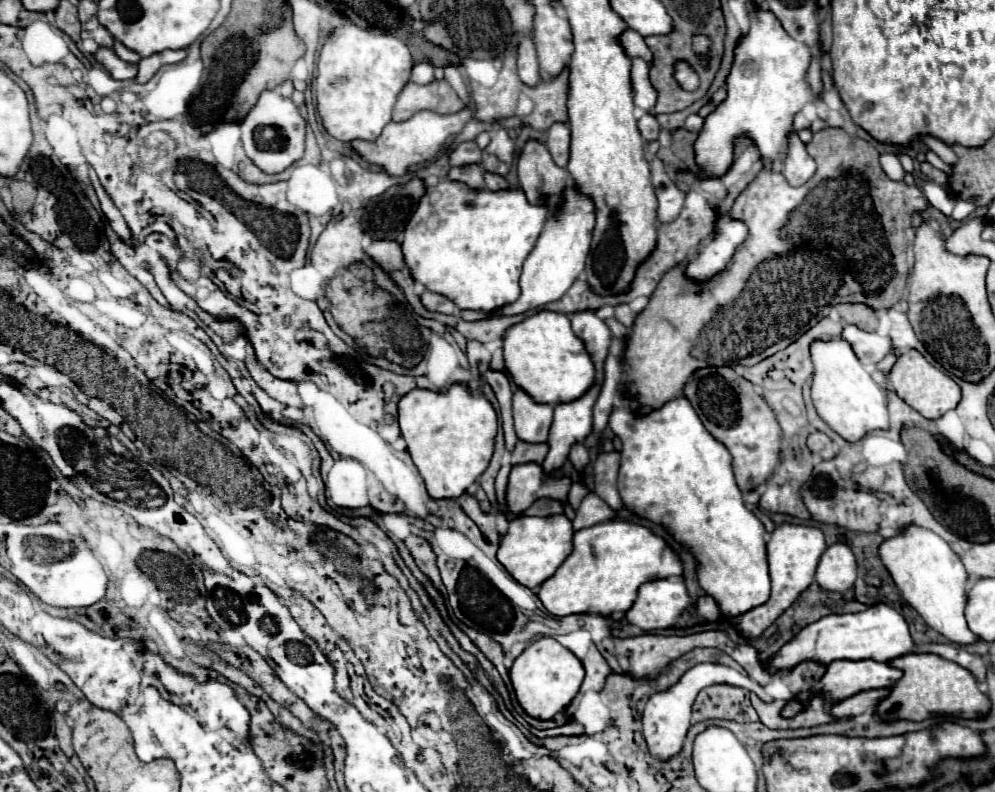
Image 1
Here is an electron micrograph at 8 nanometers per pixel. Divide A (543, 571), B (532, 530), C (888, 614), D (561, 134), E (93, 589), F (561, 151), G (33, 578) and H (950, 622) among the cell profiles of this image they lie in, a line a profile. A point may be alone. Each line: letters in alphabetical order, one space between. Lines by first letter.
A B
C
D F
E G
H

